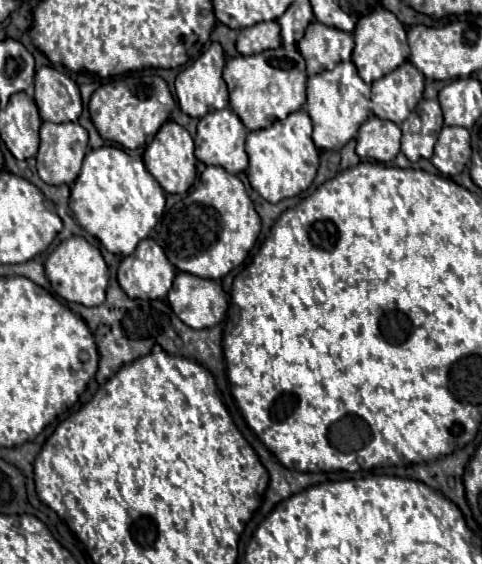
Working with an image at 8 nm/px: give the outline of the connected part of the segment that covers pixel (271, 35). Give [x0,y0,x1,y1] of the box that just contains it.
[235,21,281,55]

